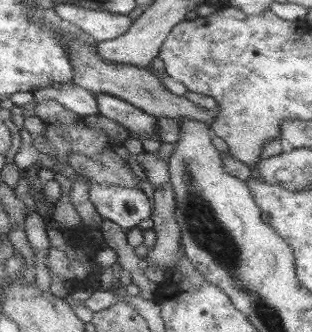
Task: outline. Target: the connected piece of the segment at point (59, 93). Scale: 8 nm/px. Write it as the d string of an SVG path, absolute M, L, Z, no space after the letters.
M73 82L62 83L59 87L50 86L40 89L34 92L34 98L35 101L55 100L82 117L99 113L96 94Z

